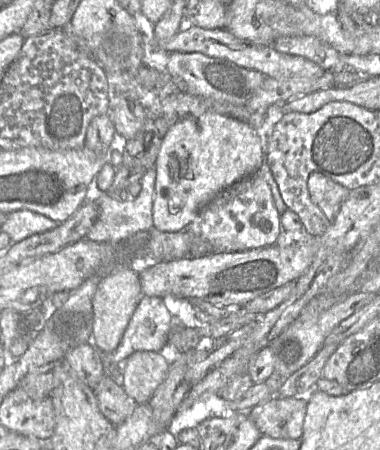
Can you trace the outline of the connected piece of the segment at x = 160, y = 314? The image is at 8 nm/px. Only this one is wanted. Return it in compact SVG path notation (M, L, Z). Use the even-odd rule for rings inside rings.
M142 295L118 347L111 352L100 352L101 360L104 365L111 365L136 351L168 351L173 328L174 319L163 298Z

